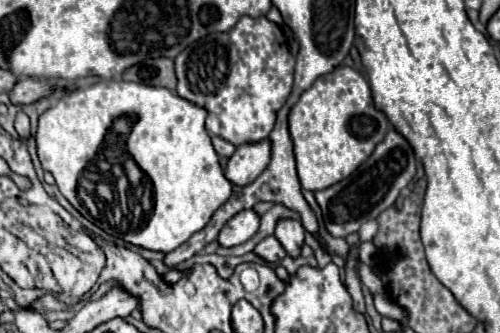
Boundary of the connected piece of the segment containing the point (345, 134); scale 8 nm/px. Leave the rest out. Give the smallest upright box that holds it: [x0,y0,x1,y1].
[288,65,390,191]

